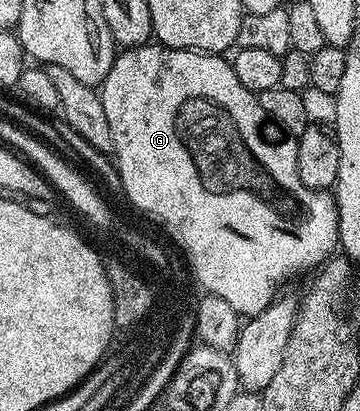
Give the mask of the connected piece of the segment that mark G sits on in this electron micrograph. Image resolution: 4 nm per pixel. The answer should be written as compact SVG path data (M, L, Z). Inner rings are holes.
M161 44L132 46L123 49L115 57L108 76L101 84L100 93L108 128L112 128L112 161L118 165L118 178L122 181L122 190L127 200L140 213L147 214L151 223L170 229L170 234L178 238L180 248L184 248L189 273L197 285L199 282L203 286L201 289L205 293L220 296L220 300L232 304L240 316L253 316L270 306L279 293L278 286L284 285L293 274L301 270L313 271L335 253L338 246L338 205L334 203L333 193L313 190L303 184L296 168L298 139L276 132L275 127L268 124L264 108L260 108L258 103L258 95L236 80L233 65L225 57L201 54L198 50L173 50L171 46Z

